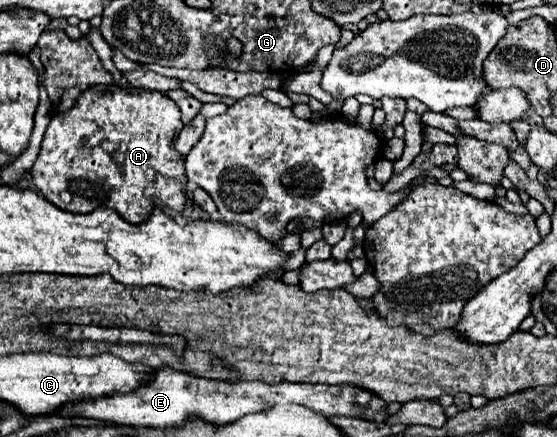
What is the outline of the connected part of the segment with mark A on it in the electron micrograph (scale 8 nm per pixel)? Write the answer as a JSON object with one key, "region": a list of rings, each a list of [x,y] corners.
{"region":[[[96,85],[84,91],[72,109],[52,117],[44,133],[40,155],[30,171],[32,181],[52,205],[68,213],[92,213],[98,207],[110,207],[116,209],[124,221],[140,225],[150,219],[154,209],[160,209],[174,219],[184,211],[188,181],[184,157],[174,149],[180,125],[184,125],[180,121],[180,109],[164,93]]]}

